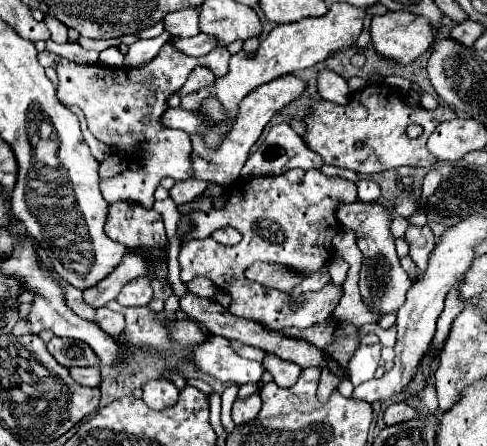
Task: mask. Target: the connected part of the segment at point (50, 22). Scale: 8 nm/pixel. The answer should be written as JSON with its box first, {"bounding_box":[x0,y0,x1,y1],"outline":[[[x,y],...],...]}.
{"bounding_box":[44,17,68,43],"outline":[[[46,17],[44,23],[48,25],[48,29],[50,29],[50,33],[52,33],[50,37],[52,37],[54,41],[58,41],[58,43],[66,43],[66,41],[68,41],[68,27],[66,27],[64,23],[56,21],[56,17]]]}

